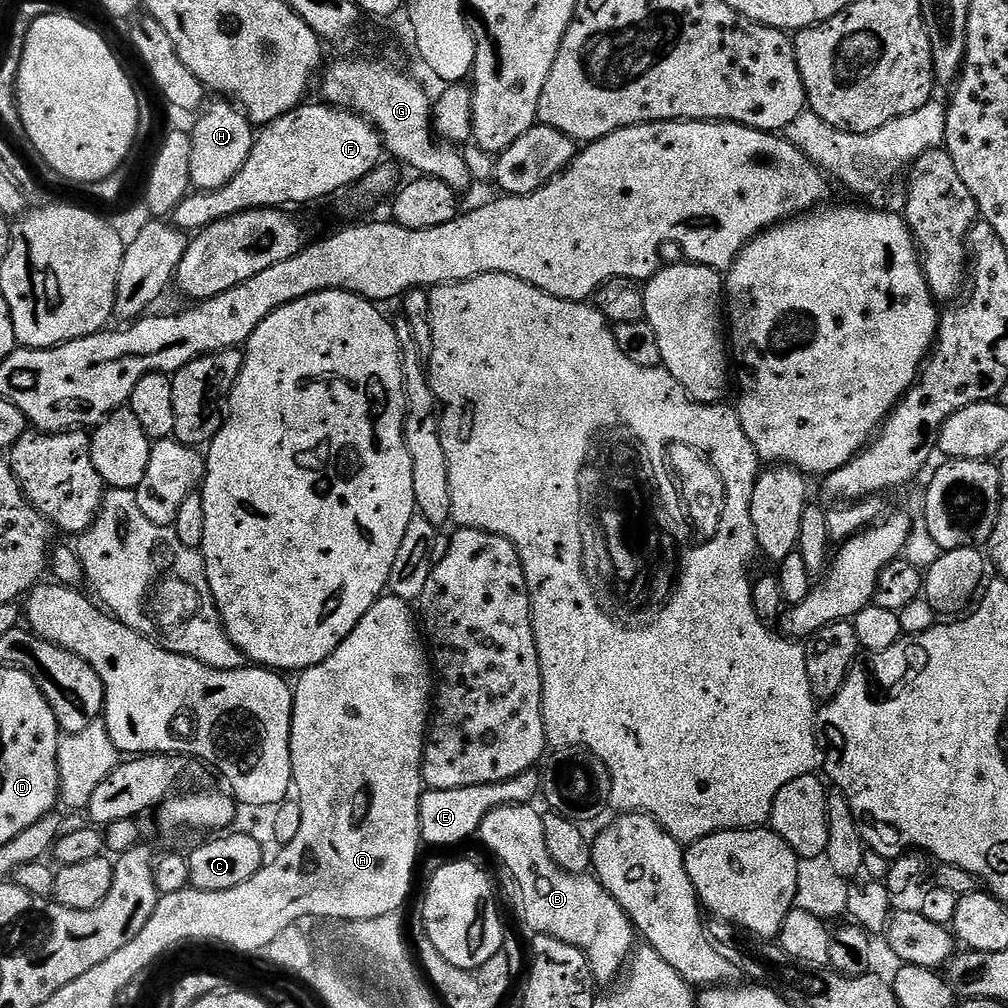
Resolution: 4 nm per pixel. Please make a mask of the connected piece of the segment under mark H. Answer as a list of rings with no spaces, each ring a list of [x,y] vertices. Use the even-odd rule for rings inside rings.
[[[209,103],[195,117],[196,125],[190,128],[192,138],[190,178],[192,188],[202,192],[213,192],[226,186],[226,182],[230,182],[230,178],[234,178],[234,174],[238,174],[238,170],[242,170],[242,166],[246,166],[246,158],[250,158],[252,149],[254,139],[252,121],[235,103],[220,103],[224,104]]]

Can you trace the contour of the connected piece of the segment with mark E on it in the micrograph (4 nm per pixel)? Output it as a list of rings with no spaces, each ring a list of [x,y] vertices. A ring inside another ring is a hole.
[[[539,771],[523,772],[506,782],[494,782],[486,786],[462,786],[462,790],[428,790],[420,797],[420,838],[425,845],[437,844],[444,848],[447,844],[460,844],[477,835],[486,818],[492,809],[510,806],[511,804],[532,804],[541,795],[542,785]]]

